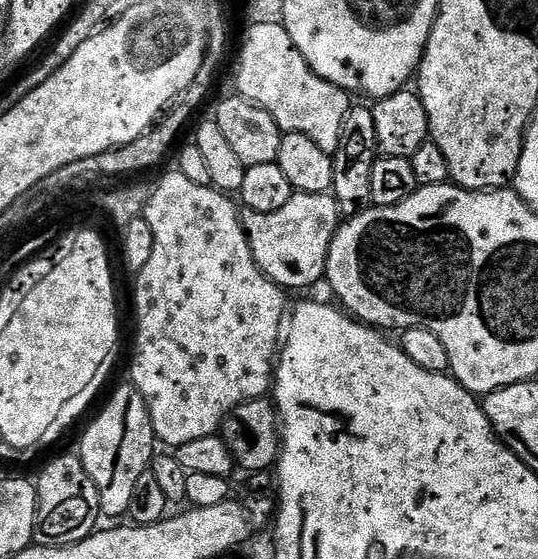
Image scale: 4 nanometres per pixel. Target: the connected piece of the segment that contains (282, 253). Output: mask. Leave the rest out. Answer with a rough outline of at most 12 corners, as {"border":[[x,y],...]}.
{"border":[[295,192],[250,212],[254,261],[283,290],[325,277],[333,195]]}

